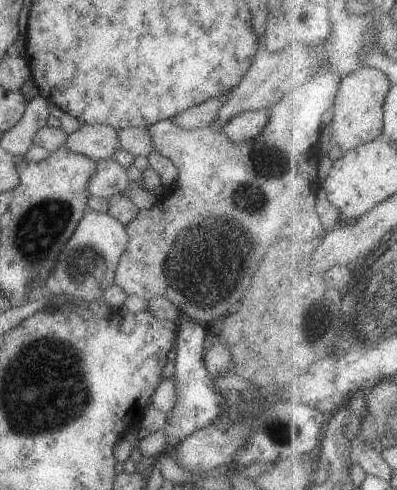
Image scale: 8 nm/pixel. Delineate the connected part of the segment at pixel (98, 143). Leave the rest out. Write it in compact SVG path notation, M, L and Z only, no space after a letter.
M82 125L66 137L62 147L95 161L108 158L120 149L117 130L108 125Z

